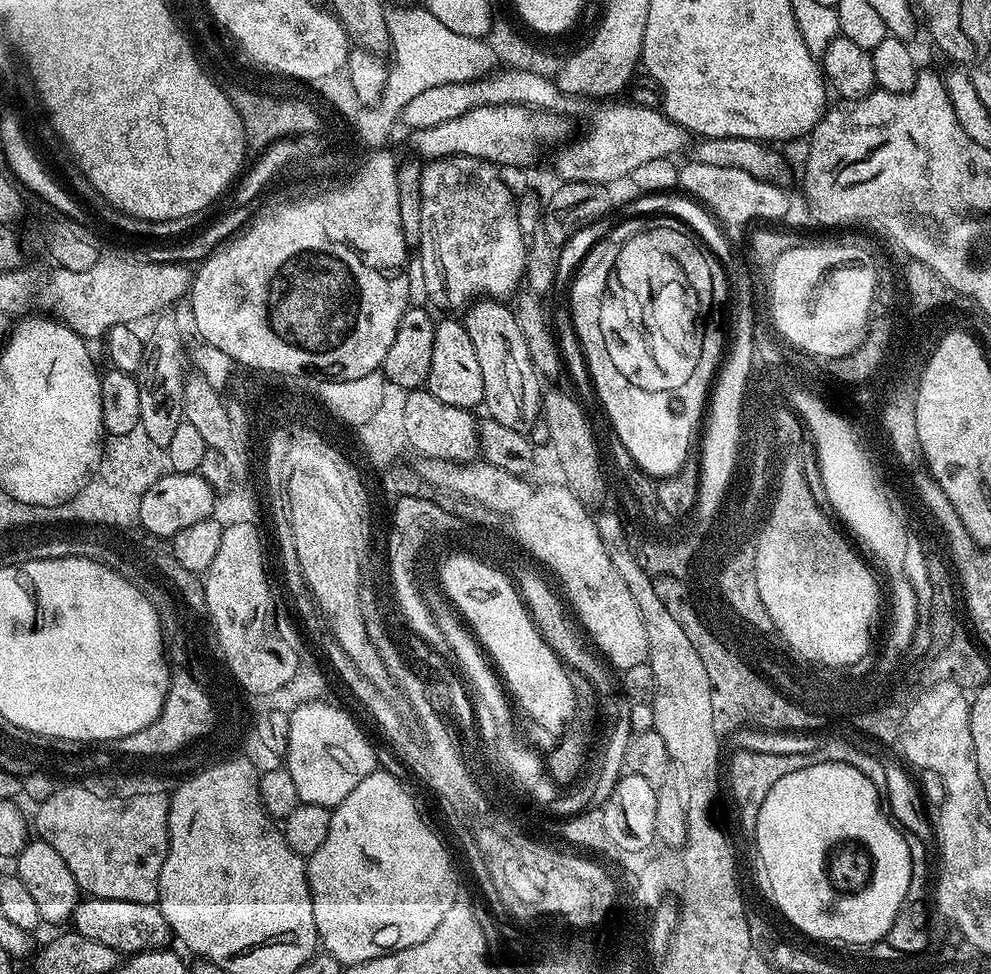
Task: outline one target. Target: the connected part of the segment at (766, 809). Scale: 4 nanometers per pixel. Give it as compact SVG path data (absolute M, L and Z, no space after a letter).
M806 762L806 766L794 766L794 770L786 770L766 790L766 794L760 798L760 805L756 814L756 848L760 851L760 860L764 863L762 875L770 878L770 890L776 896L779 904L784 904L785 910L800 920L803 928L817 927L818 930L827 932L837 932L839 936L845 938L863 938L866 942L880 942L885 939L906 898L911 886L911 856L910 850L907 849L907 835L890 819L889 813L882 807L882 792L875 788L874 782L862 774L861 770L856 770L854 766L846 764L834 764L828 762Z

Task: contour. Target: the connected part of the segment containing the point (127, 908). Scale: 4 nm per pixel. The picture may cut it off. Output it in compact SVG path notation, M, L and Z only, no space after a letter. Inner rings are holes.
M88 896L81 899L74 920L79 931L84 935L98 938L98 942L110 942L114 946L118 946L125 954L172 952L176 947L178 947L177 949L181 947L182 933L180 929L156 902L110 898L109 896Z

